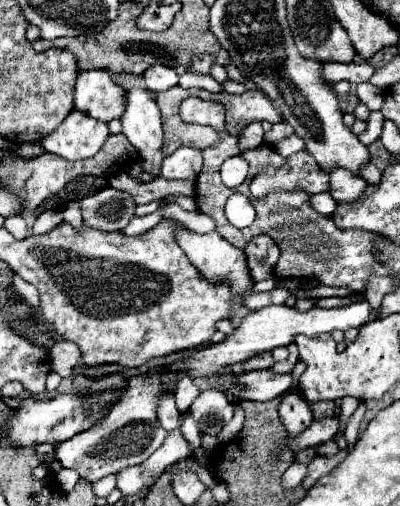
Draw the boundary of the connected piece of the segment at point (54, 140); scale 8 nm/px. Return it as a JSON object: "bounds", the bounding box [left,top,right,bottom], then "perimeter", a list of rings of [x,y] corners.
{"bounds":[40,111,110,159],"perimeter":[[[72,111],[56,131],[40,141],[40,145],[64,159],[84,159],[96,155],[108,135],[110,131],[104,121],[92,119],[80,111]]]}

